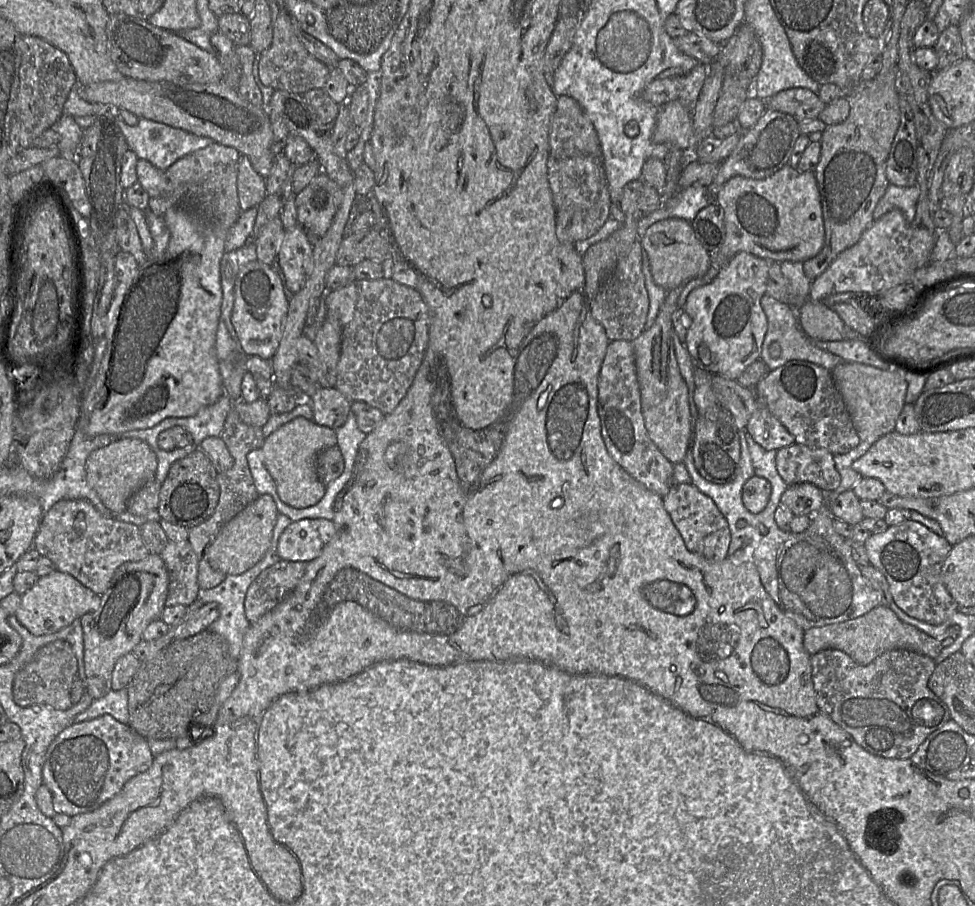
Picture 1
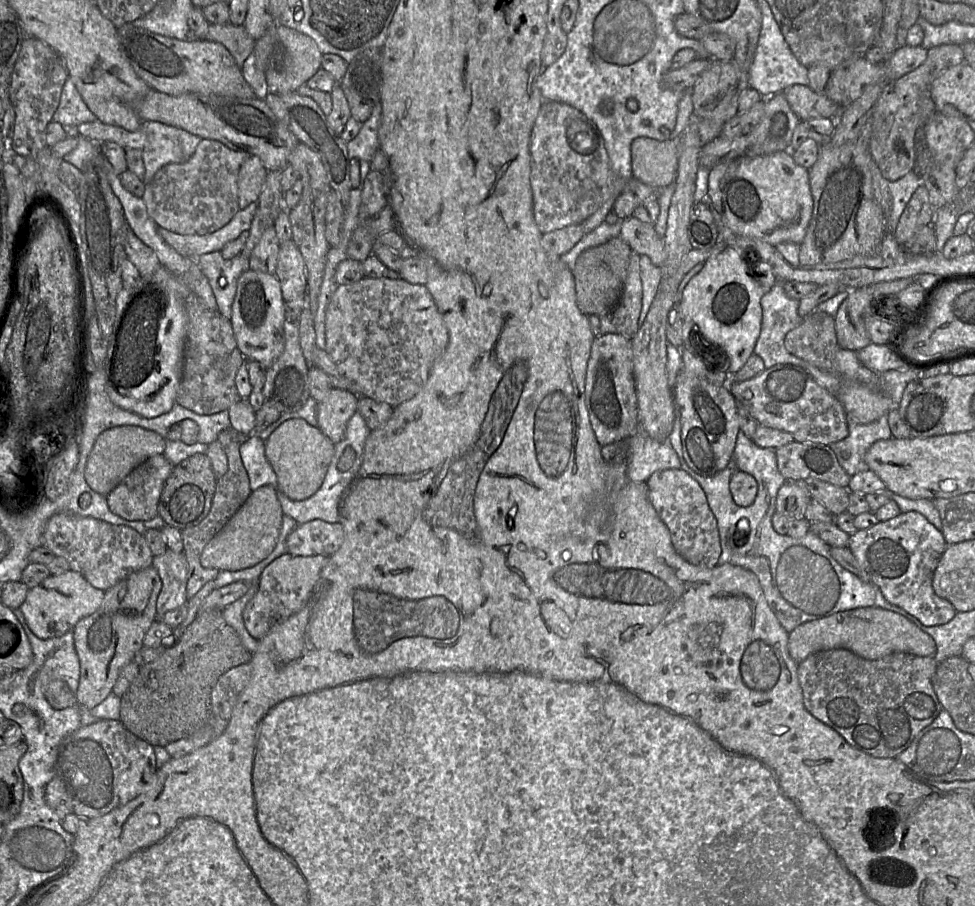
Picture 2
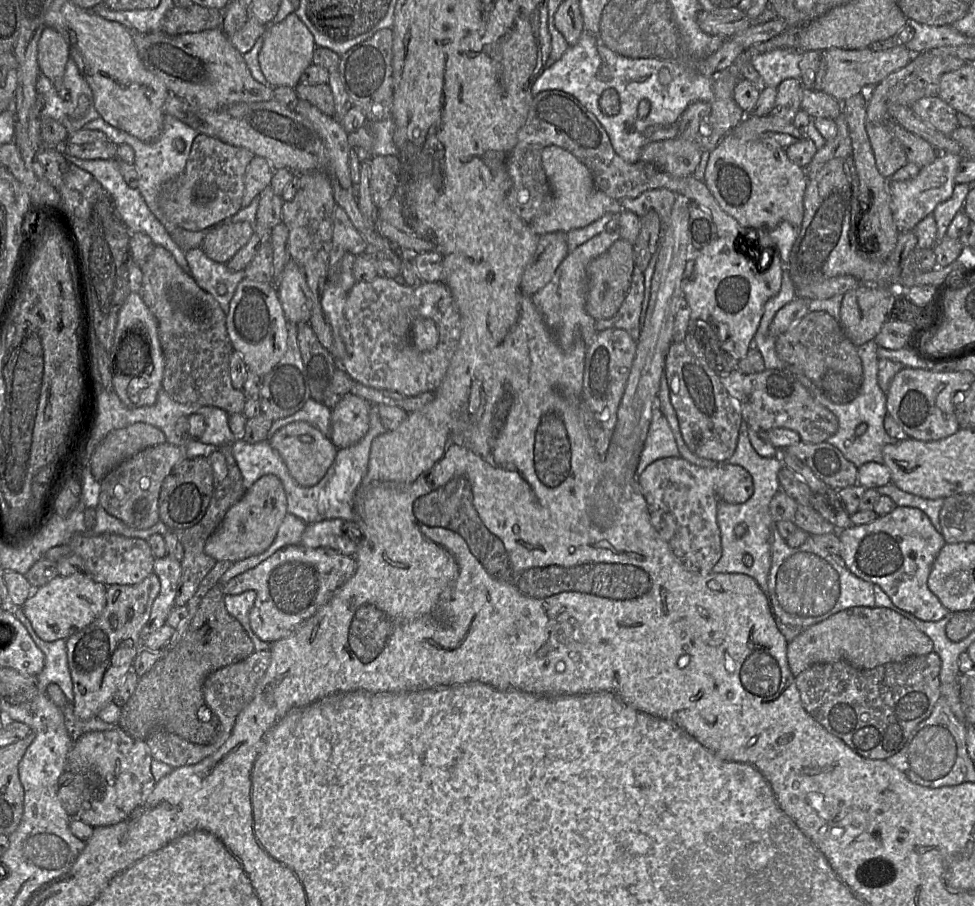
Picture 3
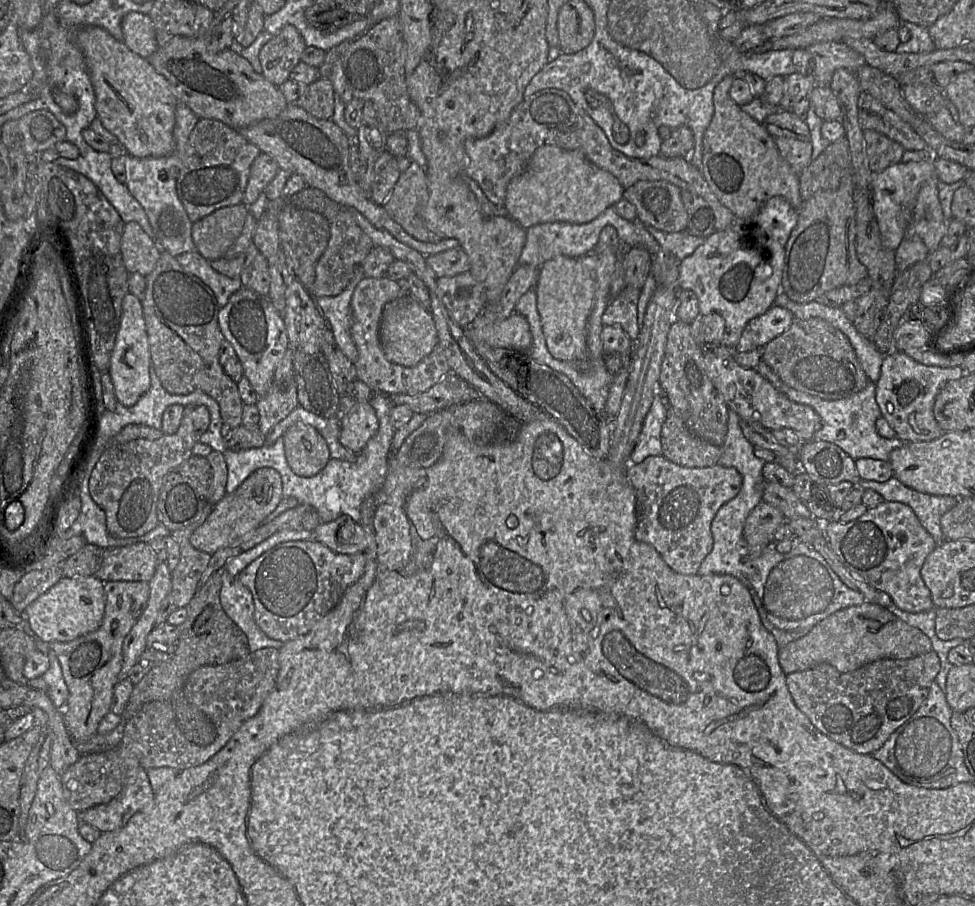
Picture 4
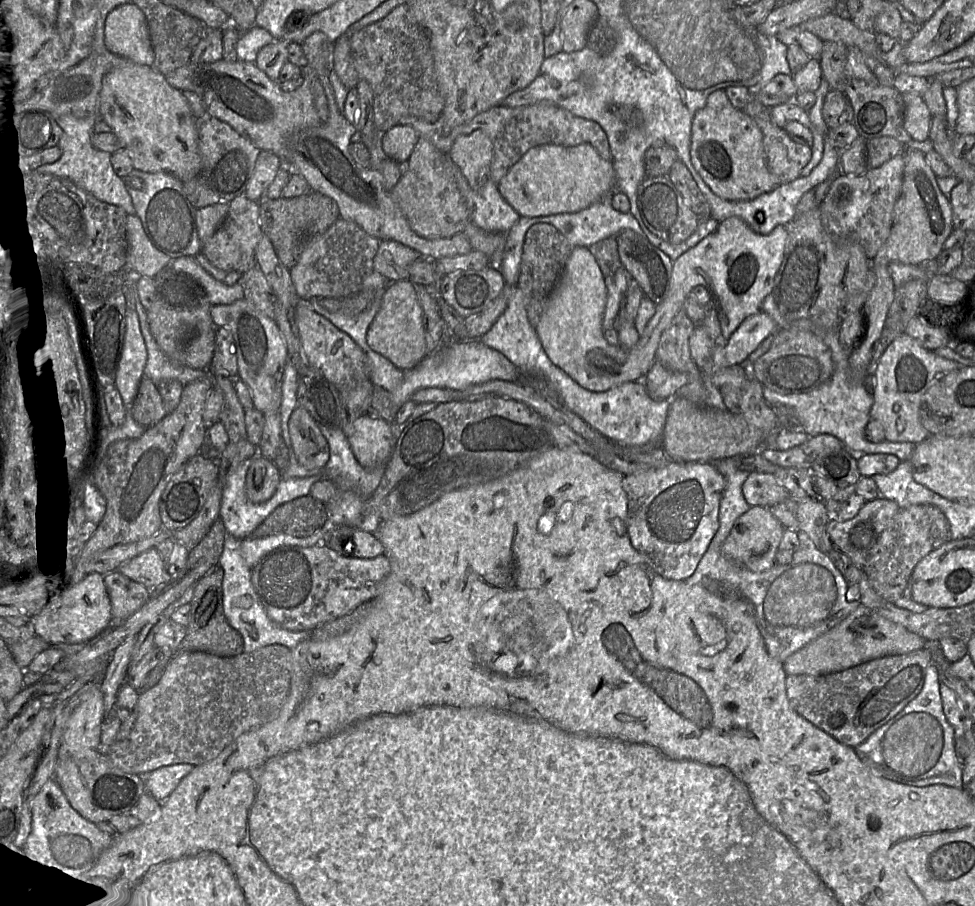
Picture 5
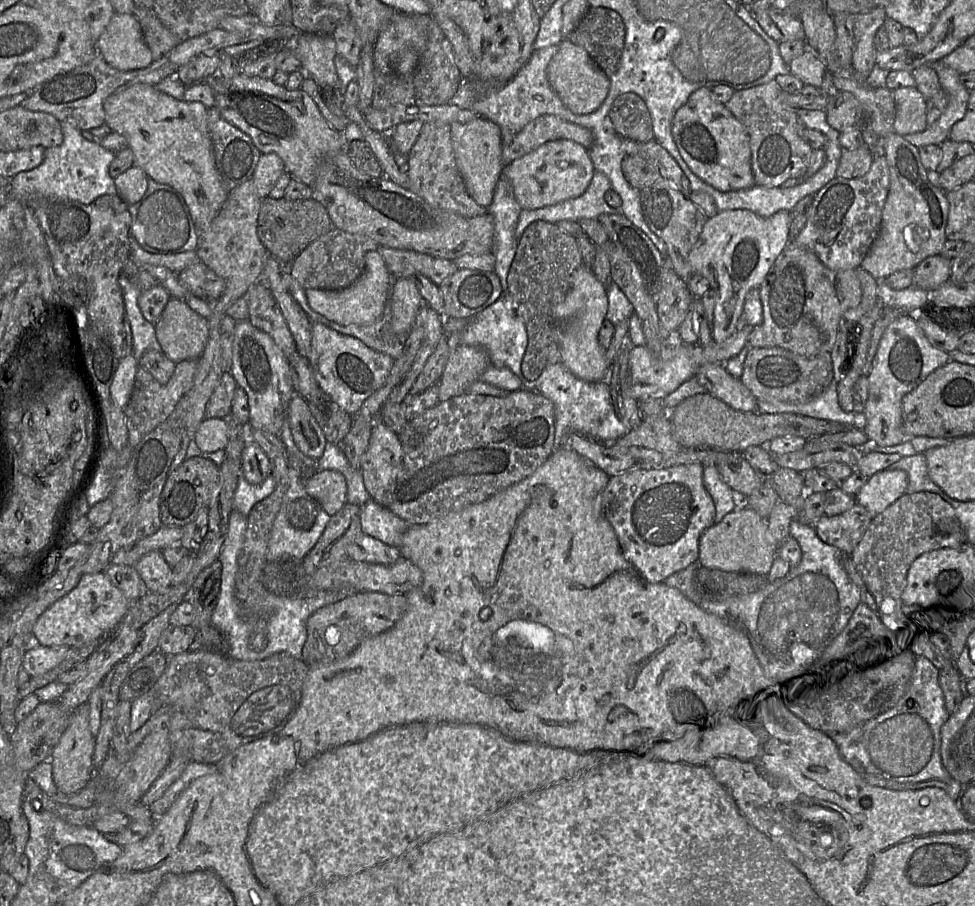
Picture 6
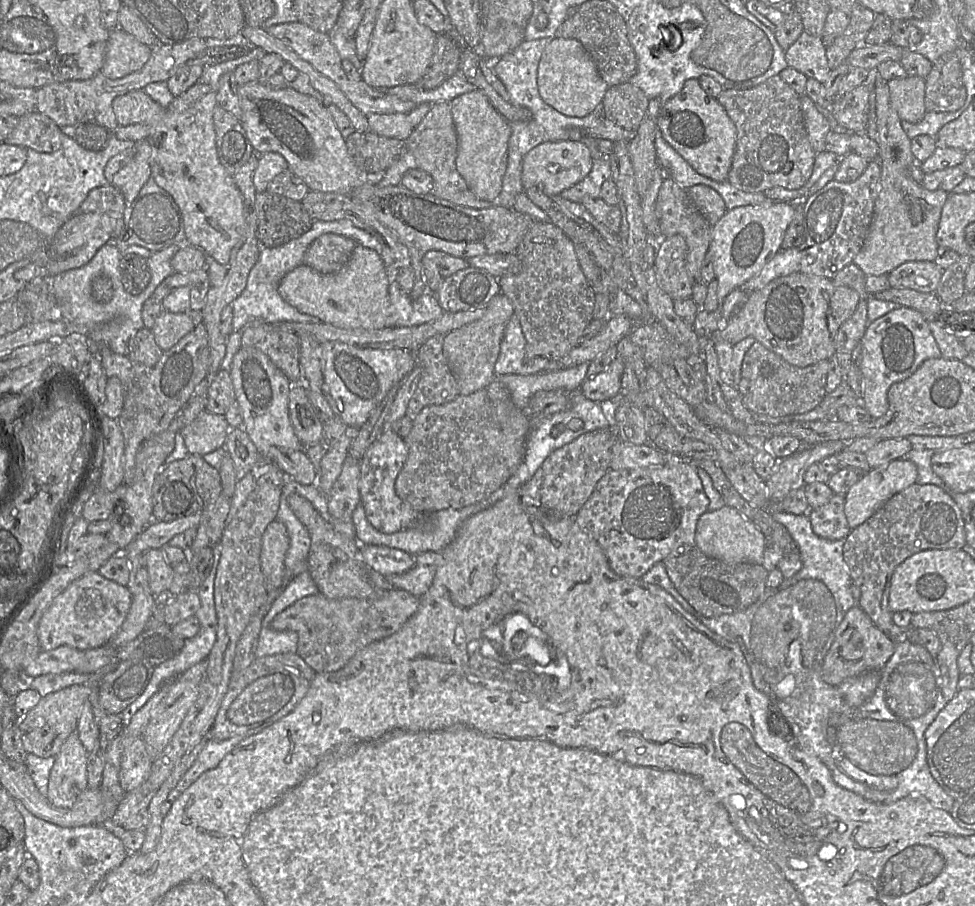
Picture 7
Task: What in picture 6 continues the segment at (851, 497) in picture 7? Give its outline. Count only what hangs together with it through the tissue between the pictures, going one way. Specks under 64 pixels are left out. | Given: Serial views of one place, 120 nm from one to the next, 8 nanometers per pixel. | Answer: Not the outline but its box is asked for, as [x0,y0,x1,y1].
[854,469,907,517]

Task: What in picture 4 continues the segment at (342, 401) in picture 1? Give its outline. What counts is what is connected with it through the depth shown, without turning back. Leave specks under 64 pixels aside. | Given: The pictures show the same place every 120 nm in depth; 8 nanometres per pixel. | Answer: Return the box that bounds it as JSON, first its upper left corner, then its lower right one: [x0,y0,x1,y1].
[340,402,379,453]

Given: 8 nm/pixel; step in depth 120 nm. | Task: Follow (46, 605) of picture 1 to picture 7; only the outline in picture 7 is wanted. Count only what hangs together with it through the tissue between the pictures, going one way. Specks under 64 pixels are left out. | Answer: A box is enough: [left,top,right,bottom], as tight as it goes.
[37,572,131,651]

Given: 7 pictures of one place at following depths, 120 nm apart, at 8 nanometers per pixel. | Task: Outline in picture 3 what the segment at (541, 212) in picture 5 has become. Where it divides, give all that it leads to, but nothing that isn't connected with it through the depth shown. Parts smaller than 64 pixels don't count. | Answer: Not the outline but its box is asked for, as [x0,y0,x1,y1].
[529,145,622,234]

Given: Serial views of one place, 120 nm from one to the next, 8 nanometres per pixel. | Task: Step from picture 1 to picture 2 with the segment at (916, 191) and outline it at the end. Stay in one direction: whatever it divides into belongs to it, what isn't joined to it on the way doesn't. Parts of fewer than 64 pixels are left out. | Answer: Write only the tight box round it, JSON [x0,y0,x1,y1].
[887,171,921,232]

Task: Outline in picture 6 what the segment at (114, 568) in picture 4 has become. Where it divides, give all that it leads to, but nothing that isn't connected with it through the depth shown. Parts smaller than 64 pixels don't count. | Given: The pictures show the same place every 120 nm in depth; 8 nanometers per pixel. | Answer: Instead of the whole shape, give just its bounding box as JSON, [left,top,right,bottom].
[134,550,173,592]

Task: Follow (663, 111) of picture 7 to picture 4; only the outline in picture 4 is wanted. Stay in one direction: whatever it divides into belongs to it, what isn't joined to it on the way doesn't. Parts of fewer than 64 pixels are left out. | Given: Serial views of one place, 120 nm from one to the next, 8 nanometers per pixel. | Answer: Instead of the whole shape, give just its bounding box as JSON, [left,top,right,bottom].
[702,75,803,220]

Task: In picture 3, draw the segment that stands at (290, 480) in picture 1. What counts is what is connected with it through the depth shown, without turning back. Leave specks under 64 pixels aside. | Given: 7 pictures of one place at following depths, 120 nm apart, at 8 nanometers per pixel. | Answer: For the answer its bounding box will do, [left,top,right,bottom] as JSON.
[269,422,338,487]

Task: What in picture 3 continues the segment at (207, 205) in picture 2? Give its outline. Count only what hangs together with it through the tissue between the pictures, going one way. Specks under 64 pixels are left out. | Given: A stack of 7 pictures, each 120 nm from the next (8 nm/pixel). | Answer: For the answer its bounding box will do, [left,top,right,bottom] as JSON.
[159,133,254,232]

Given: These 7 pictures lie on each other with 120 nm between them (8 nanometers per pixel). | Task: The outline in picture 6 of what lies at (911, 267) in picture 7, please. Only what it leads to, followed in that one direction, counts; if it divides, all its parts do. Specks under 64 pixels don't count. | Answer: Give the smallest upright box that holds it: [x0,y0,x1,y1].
[912,255,952,292]

